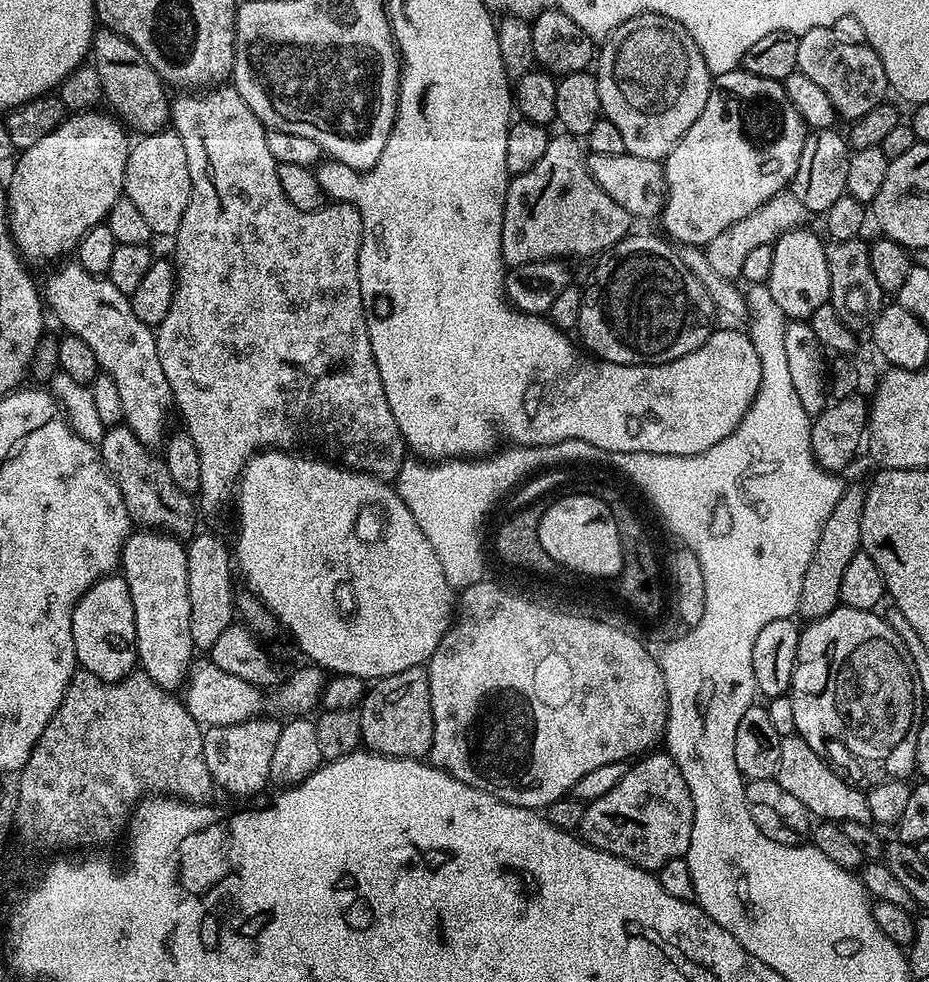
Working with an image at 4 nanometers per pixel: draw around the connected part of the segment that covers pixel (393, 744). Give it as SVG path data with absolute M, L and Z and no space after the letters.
M427 679L408 680L397 688L392 688L384 696L377 712L366 716L363 726L362 744L367 751L378 752L381 756L397 756L403 760L409 758L424 758L432 751L432 739L434 738L434 718L430 706L430 690Z

